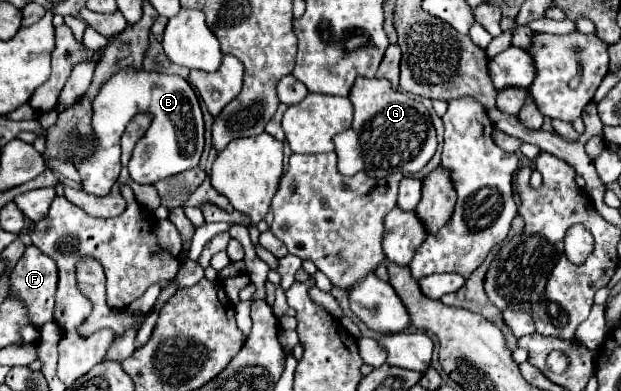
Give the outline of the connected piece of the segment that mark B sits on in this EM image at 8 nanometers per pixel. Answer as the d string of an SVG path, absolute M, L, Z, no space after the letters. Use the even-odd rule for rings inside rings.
M119 69L101 85L99 93L91 99L91 105L95 111L91 119L95 153L87 155L87 159L75 159L75 167L87 193L107 195L117 181L119 139L127 123L139 113L149 113L153 119L145 135L136 143L128 163L133 181L153 185L199 165L203 153L203 113L193 87L183 77L145 69Z

